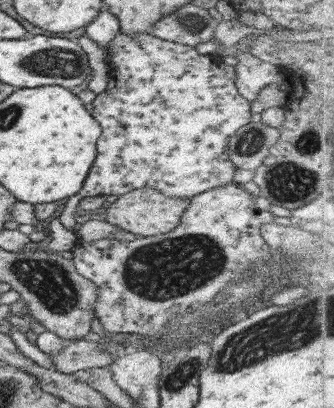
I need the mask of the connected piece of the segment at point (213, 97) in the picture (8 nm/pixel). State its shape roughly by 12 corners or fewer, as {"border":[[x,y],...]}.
{"border":[[117,32],[81,198],[232,182],[235,69]]}

